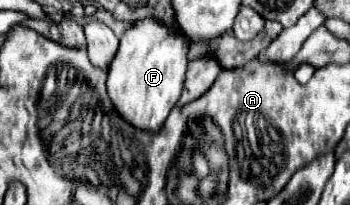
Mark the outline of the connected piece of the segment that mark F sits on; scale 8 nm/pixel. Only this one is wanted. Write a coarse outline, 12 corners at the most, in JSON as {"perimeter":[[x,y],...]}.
{"perimeter":[[154,19],[124,33],[106,81],[124,121],[160,131],[186,41]]}

